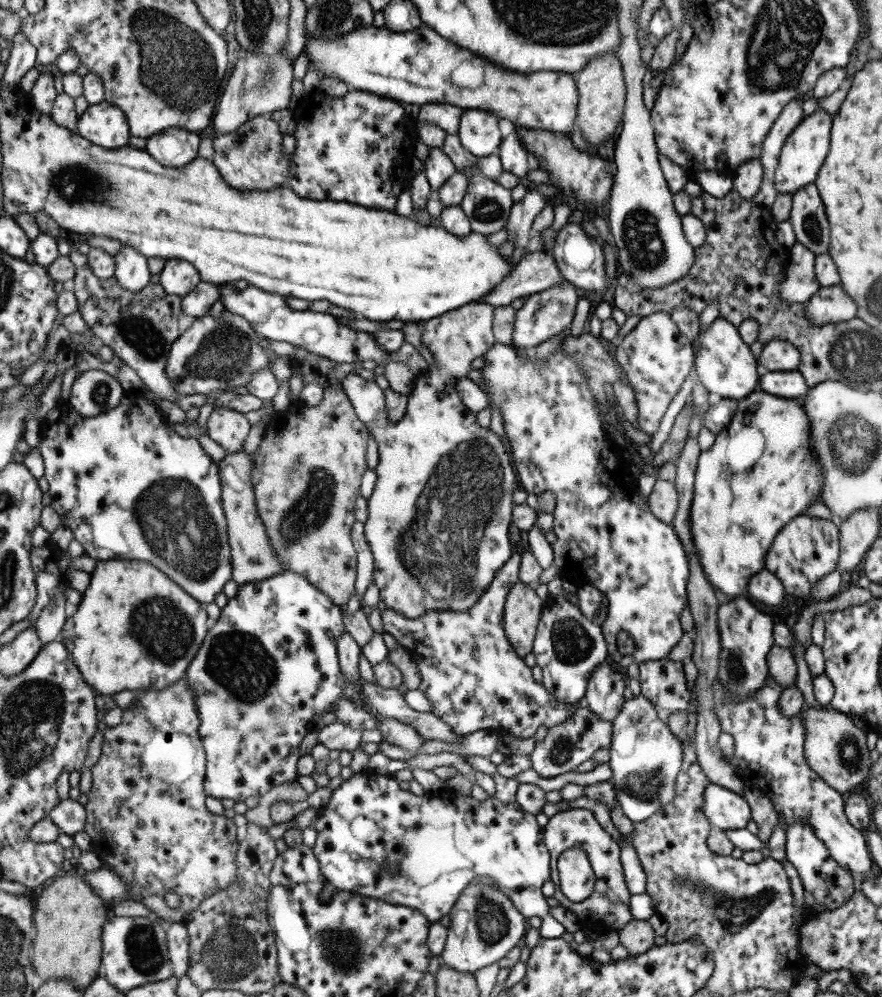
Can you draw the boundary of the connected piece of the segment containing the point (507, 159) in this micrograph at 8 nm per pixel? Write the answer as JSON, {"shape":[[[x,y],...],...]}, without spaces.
{"shape":[[[515,131],[501,139],[497,155],[502,170],[515,175],[521,180],[532,168],[531,158],[521,144],[520,136]]]}

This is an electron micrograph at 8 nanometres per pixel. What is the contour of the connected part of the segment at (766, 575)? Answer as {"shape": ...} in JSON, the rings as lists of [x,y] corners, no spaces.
{"shape":[[[761,569],[748,578],[746,594],[751,600],[775,607],[782,601],[785,592],[775,575]]]}

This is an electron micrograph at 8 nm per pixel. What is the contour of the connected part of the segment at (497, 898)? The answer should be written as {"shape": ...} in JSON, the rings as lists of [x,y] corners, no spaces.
{"shape":[[[469,884],[453,903],[447,915],[449,926],[438,959],[441,965],[460,973],[473,974],[479,968],[498,962],[515,945],[520,945],[525,934],[525,918],[511,906],[509,898],[489,884]]]}

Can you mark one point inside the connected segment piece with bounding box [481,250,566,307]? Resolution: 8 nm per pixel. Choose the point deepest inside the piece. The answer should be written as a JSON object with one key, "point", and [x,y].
{"point":[536,271]}

